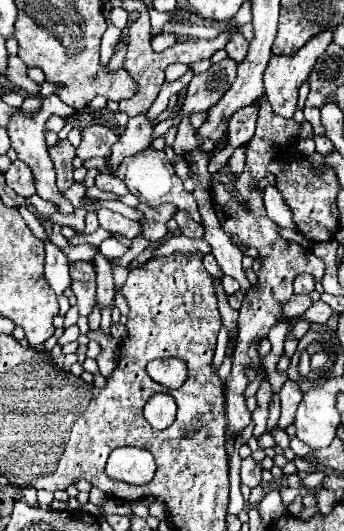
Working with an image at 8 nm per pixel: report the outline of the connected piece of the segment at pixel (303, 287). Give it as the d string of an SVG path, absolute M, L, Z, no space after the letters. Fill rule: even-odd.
M301 274L295 280L295 294L311 294L315 290L315 280L309 274Z

